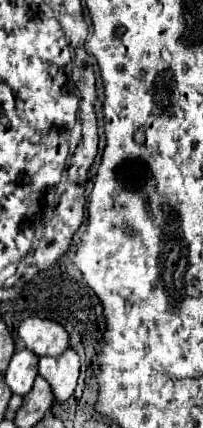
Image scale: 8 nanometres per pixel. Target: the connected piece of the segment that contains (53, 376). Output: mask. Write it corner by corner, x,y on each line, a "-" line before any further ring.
68,348
60,358
42,356
38,364
38,374
50,384
56,402
66,402
76,388
76,380
80,374
78,354

